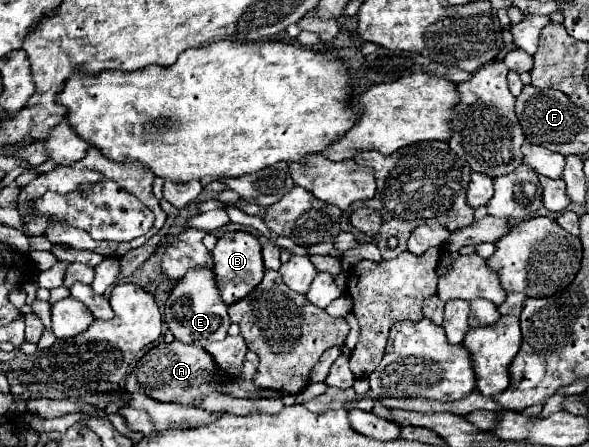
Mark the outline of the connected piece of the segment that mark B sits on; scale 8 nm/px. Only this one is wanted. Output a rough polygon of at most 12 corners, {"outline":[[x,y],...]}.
{"outline":[[244,231],[214,247],[214,281],[224,305],[264,275],[260,243]]}

